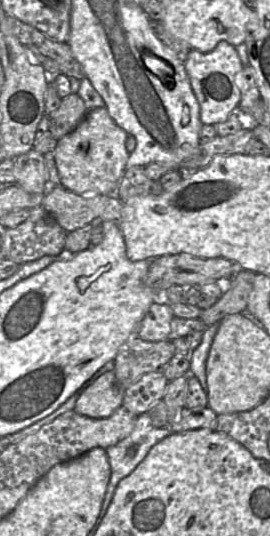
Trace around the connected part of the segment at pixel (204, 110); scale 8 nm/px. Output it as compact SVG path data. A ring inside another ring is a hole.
M220 41L210 52L191 49L184 61L184 67L199 102L200 120L203 125L224 122L233 111L238 109L240 101L239 78L244 66L233 45L227 41Z

